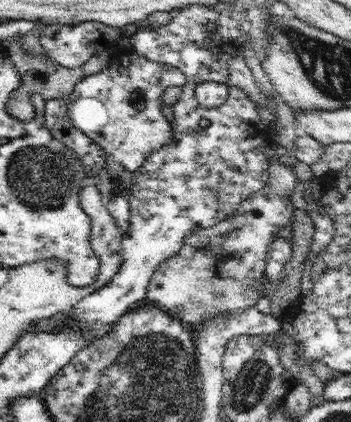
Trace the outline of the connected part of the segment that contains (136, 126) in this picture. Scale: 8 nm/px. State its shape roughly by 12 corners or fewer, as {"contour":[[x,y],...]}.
{"contour":[[109,46],[69,96],[73,126],[133,172],[173,138],[179,68]]}

